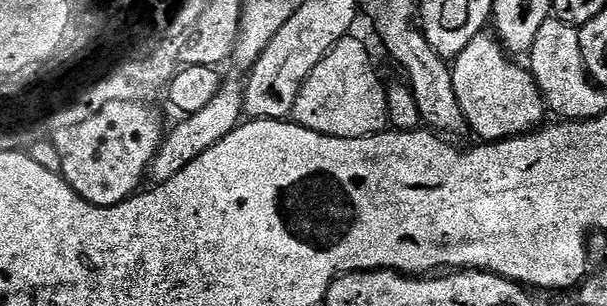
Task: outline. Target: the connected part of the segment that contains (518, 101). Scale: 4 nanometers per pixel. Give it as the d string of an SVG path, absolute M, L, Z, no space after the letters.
M483 33L472 39L464 51L453 60L451 73L456 97L464 111L469 130L486 143L502 141L533 132L546 116L545 101L533 74L518 66L509 57L497 38Z

